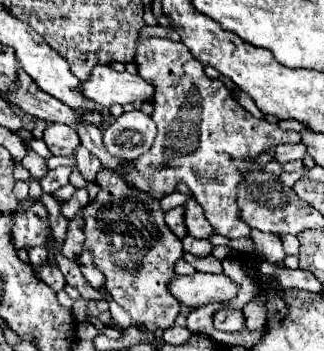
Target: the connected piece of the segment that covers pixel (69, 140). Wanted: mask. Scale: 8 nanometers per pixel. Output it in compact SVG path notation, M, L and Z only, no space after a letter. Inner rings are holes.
M50 123L42 139L52 155L62 155L62 157L72 157L74 149L80 145L78 133L72 133L72 127L62 123Z

